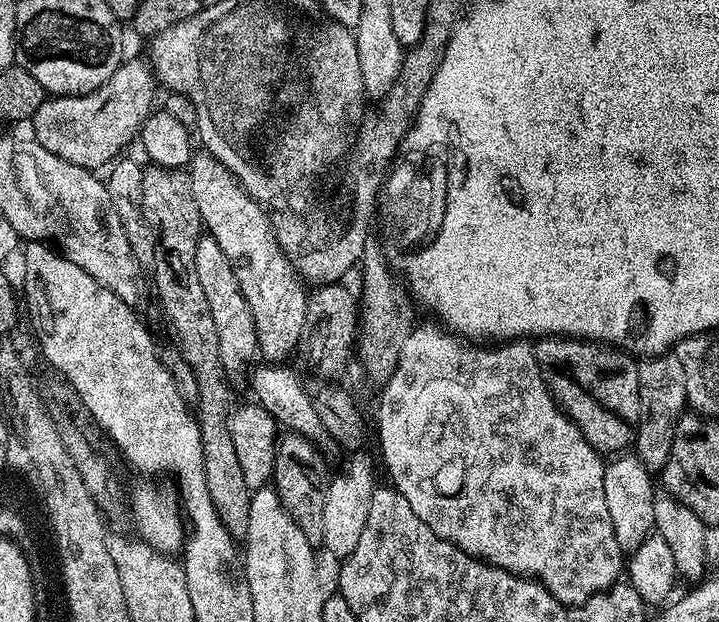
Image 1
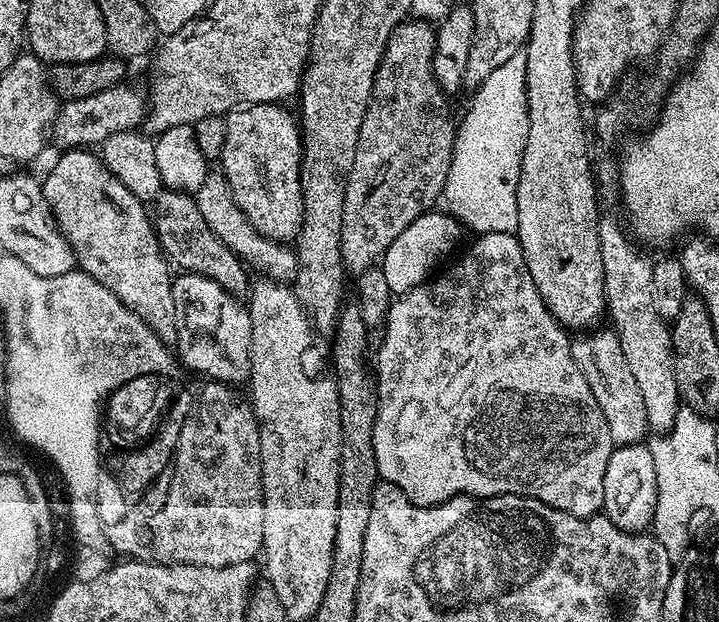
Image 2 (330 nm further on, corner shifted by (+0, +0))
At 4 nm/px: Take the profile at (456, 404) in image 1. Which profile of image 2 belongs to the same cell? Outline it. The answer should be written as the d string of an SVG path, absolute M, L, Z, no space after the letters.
M477 235L473 240L476 241L468 249L463 249L464 257L457 264L449 263L427 282L397 295L389 306L388 329L384 332L384 342L376 360L374 356L376 397L380 400L374 426L374 458L378 462L381 481L398 486L410 502L423 508L444 504L456 496L529 496L572 516L595 516L604 507L606 462L610 462L614 445L606 418L602 418L602 410L598 410L598 402L594 402L590 382L586 382L582 370L574 362L569 333L542 302L542 294L538 294L538 286L534 286L534 278L530 278L530 270L526 270L526 258L515 235Z

